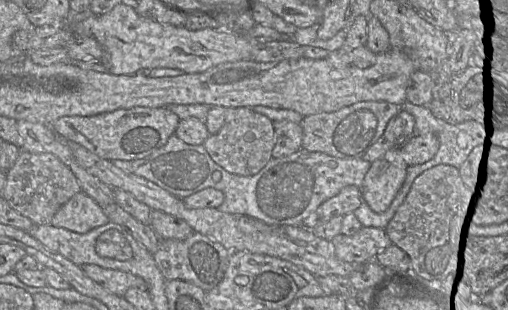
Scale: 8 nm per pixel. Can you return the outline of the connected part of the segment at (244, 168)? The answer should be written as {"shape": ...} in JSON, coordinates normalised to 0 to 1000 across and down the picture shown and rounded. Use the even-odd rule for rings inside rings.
{"shape":[[[449,348],[441,400],[400,461],[415,513],[455,561],[496,568],[506,561],[537,510],[541,465],[537,390],[496,348]]]}

